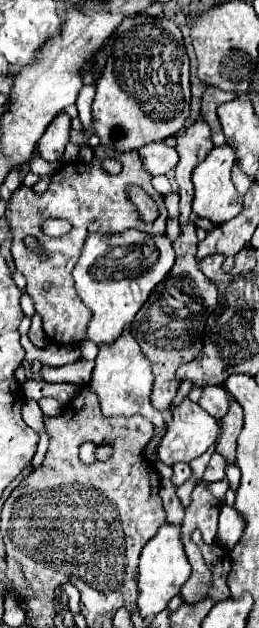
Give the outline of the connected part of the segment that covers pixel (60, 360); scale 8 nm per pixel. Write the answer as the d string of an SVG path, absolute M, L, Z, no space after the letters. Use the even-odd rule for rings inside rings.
M22 335L20 339L24 351L26 351L25 361L40 361L42 365L48 365L50 367L62 367L62 365L68 365L68 363L74 363L76 359L80 359L80 349L78 347L66 347L66 345L54 345L54 343L48 343L44 349L38 349L30 339L28 335Z

